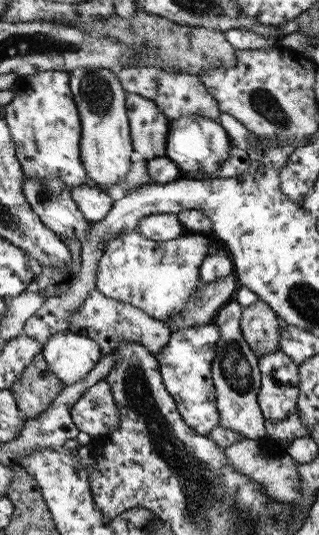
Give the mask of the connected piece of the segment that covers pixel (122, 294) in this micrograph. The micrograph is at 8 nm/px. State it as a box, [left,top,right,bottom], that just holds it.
[96,230,219,321]

